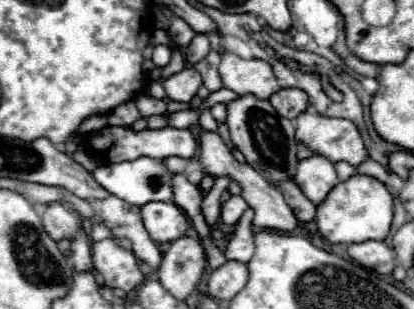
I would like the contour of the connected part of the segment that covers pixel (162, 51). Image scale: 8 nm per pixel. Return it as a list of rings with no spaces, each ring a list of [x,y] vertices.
[[[158,45],[158,47],[154,47],[152,61],[154,61],[158,67],[164,67],[164,65],[170,61],[170,49],[168,49],[168,47],[164,47],[164,45]]]

